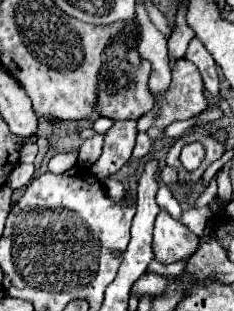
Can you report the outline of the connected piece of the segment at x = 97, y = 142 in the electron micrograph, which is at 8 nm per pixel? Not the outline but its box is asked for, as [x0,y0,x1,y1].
[77,134,103,164]

